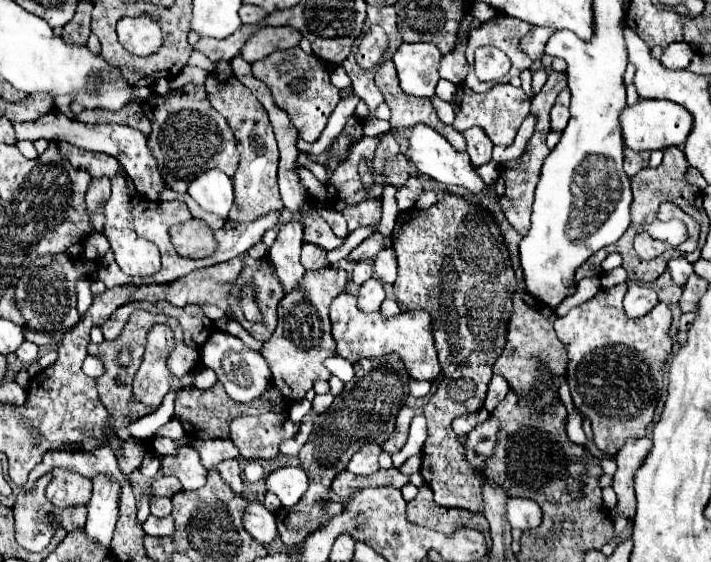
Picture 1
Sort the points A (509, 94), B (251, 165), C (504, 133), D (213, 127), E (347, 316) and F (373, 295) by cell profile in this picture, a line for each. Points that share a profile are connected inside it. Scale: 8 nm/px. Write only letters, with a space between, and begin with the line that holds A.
A C
B
D
E
F

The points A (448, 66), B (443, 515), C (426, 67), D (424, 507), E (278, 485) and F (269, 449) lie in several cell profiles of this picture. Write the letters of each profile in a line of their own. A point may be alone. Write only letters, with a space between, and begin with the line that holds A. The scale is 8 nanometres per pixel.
A
B D
C
E
F

